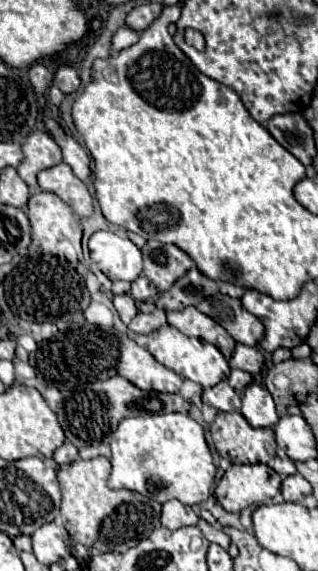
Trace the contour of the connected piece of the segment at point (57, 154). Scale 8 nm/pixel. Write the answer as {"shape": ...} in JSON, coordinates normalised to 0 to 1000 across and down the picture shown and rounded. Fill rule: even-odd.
{"shape":[[[138,228],[101,231],[82,242],[69,263],[75,263],[75,284],[57,291],[57,305],[88,322],[94,336],[119,336],[126,333],[113,319],[119,301],[189,287],[195,266],[170,249],[170,242],[157,242],[157,235],[145,235]]]}

